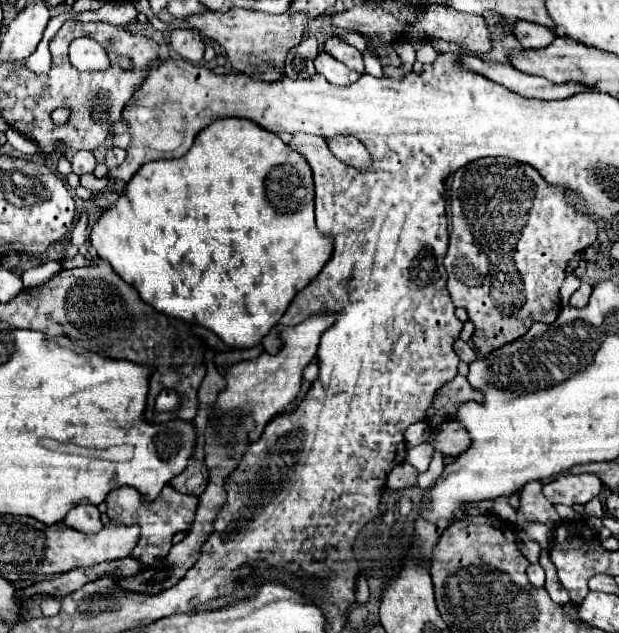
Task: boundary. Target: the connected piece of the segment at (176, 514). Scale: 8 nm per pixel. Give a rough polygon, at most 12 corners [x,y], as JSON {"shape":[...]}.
{"shape":[[166,485],[152,503],[136,489],[106,499],[108,517],[140,525],[130,557],[144,569],[192,525],[194,495]]}

